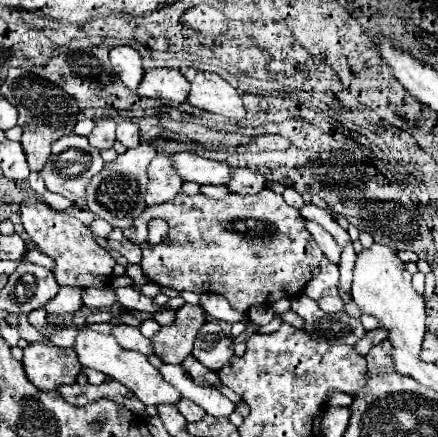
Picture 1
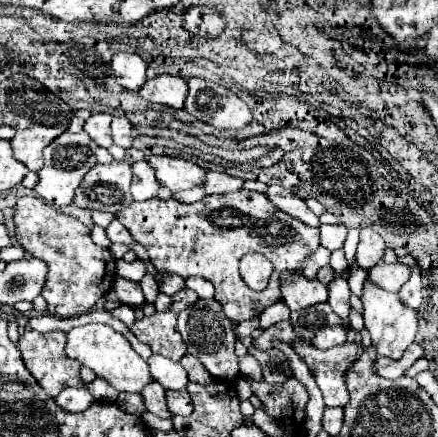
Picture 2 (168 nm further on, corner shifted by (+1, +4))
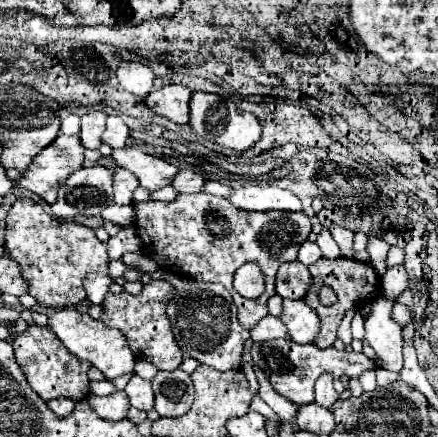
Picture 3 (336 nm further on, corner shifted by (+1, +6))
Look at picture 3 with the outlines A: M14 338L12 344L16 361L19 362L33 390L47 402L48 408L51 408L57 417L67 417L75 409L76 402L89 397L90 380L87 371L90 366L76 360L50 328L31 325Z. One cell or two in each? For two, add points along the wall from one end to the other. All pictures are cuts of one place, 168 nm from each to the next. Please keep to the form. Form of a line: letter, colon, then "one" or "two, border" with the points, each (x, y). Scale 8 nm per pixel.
A: two, border (47, 402), (57, 396), (68, 396), (75, 402)

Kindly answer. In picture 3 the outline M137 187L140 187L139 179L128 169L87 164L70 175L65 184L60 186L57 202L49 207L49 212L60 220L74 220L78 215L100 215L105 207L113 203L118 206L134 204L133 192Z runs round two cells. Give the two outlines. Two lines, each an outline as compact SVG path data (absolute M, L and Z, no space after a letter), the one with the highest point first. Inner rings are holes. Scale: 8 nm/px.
M87 164L80 171L68 177L63 186L60 186L57 202L49 207L50 214L60 220L74 220L78 215L100 215L105 207L113 204L114 173L116 167Z
M116 167L114 173L113 203L118 206L132 205L133 192L140 187L139 179L135 173L128 169Z

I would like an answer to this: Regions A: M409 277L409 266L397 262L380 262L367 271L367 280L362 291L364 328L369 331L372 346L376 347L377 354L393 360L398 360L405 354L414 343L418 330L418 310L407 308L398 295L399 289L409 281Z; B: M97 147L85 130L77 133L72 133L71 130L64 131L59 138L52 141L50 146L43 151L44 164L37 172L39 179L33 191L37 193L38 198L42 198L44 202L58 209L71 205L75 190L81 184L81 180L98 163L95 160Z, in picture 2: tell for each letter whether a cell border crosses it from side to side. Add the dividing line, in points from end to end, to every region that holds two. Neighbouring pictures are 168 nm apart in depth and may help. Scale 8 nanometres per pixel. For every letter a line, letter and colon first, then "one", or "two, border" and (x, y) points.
A: two, border (367, 280), (369, 279), (385, 290), (397, 292)
B: one

